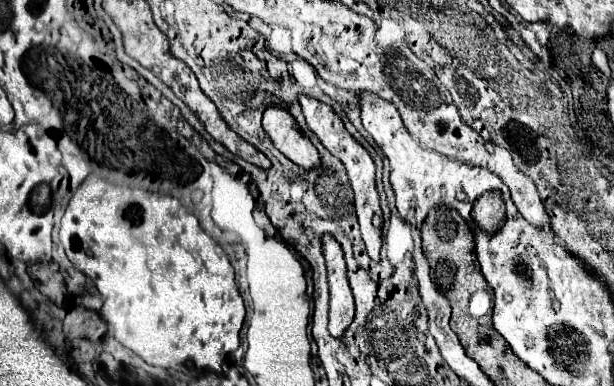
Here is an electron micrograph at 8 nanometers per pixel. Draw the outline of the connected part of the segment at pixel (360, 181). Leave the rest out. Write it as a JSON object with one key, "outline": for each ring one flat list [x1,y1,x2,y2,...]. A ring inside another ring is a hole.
{"outline":[[299,96,299,104,303,108,309,130,321,140,321,144,333,156,337,156,345,164,345,170,347,170,347,176,349,176,349,182,351,182,351,188,355,194,355,212,357,212,357,218,361,224,361,236,367,246,367,254,373,262,379,262,381,242,383,242,383,212,381,212,379,194,375,188,375,162,373,162,371,154,345,130,341,118,327,104,323,104,315,98,309,98,309,96]]}

